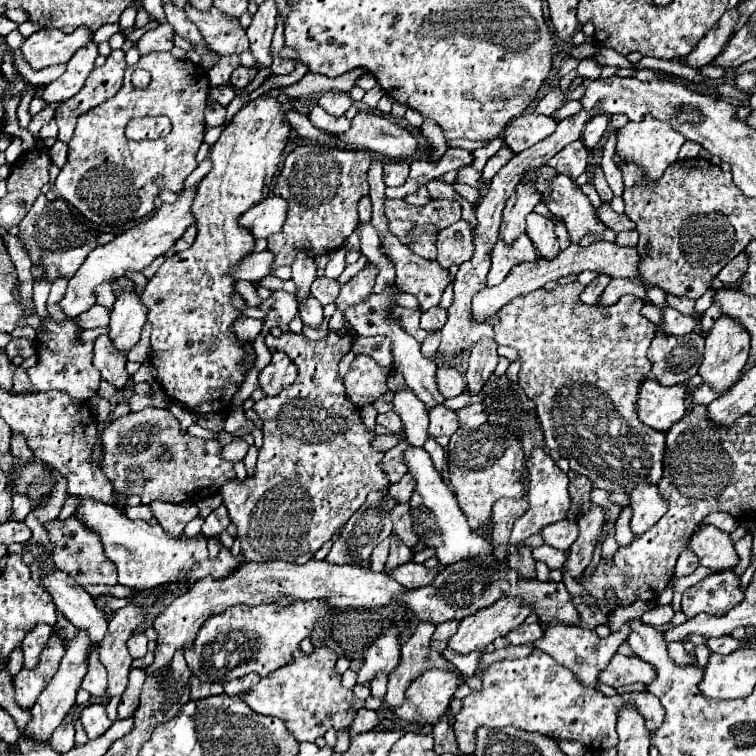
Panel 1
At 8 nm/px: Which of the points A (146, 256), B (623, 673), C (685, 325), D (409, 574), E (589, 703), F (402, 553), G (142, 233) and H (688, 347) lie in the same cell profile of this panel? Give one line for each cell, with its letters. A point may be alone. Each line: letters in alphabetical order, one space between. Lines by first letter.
A G
B
C
D
E
F
H

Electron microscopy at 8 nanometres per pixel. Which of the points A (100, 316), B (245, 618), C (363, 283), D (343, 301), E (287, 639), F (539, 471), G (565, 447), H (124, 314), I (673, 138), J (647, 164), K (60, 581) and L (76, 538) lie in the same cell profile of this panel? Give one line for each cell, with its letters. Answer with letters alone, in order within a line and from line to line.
A
B E
C D
F
G
H
I J
K
L

